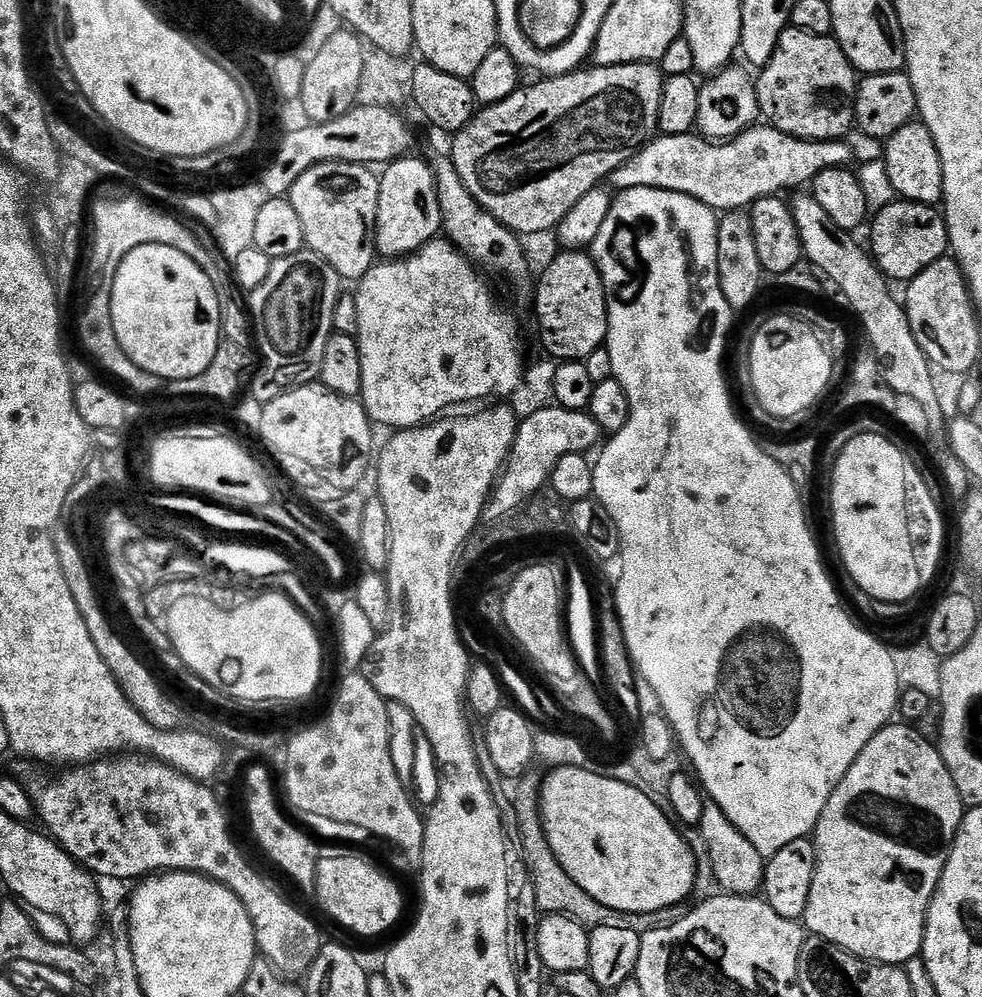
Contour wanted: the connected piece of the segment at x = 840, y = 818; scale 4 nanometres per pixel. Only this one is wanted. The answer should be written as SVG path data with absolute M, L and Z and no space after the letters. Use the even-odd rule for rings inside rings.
M893 722L883 728L873 740L858 754L854 766L836 786L830 802L822 810L820 820L816 823L814 843L816 845L816 873L814 886L810 888L810 902L806 906L806 914L802 921L803 927L809 933L824 939L825 945L841 948L863 960L870 960L874 964L894 964L903 966L911 960L917 959L924 951L924 931L928 921L928 907L936 893L938 882L942 878L942 870L948 861L948 852L952 848L952 841L956 839L956 832L964 821L966 801L960 795L958 786L946 766L944 757L941 756L939 747L932 744L924 736L916 733L915 727L904 722Z

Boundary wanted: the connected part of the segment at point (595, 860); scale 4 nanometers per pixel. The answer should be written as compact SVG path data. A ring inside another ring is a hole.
M555 767L544 784L544 790L541 796L538 796L540 813L544 819L544 833L550 842L550 850L554 850L554 854L558 858L558 862L562 862L562 870L564 876L568 880L578 882L578 886L582 886L582 890L586 890L586 894L590 894L590 898L594 898L594 902L602 902L602 906L606 906L610 910L618 910L625 912L631 916L651 917L652 912L664 912L667 908L672 908L675 904L680 904L692 891L696 888L696 856L692 853L690 845L684 841L684 836L679 832L681 829L670 819L669 813L663 807L659 808L655 804L653 797L649 795L643 787L636 787L627 784L624 781L618 781L603 771L591 772L591 767Z

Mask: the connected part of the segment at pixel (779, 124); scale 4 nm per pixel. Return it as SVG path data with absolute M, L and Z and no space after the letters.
M787 27L768 64L755 77L760 115L769 125L802 140L842 140L856 122L858 73L835 35L806 34Z

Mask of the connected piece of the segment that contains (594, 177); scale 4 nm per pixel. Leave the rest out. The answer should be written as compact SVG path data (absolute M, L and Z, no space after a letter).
M655 63L619 64L618 66L606 66L605 68L584 66L575 72L563 73L562 78L537 79L540 80L537 84L532 84L529 88L521 86L516 89L514 94L510 94L510 98L506 98L497 104L487 105L483 110L477 111L472 121L455 133L454 139L456 141L453 142L452 149L450 149L452 164L458 170L466 190L470 190L472 197L495 220L502 222L510 231L527 238L527 236L536 236L539 232L548 232L551 228L552 231L559 229L560 223L566 218L566 214L570 214L570 210L574 210L574 206L586 194L590 194L590 190L601 187L611 177L612 172L618 170L618 166L622 166L630 158L634 158L634 154L641 148L645 148L657 135L660 126L658 106L662 98L665 79L665 75Z

